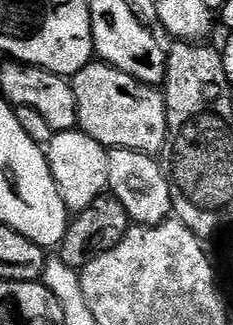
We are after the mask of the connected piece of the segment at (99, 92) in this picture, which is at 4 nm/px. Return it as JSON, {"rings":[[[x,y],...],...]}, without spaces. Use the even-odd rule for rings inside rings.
{"rings":[[[91,62],[72,76],[75,107],[79,110],[77,128],[105,148],[135,150],[156,157],[167,138],[167,106],[160,87],[144,84],[131,74],[104,62]]]}

